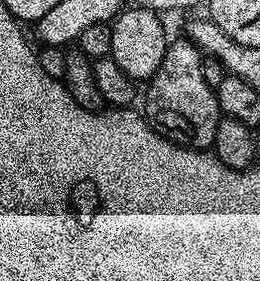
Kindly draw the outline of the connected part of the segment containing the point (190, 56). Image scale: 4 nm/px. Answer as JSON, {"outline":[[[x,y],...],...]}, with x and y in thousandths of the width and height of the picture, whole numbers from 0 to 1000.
{"outline":[[[696,135],[642,164],[615,246],[569,288],[554,409],[592,466],[646,502],[742,537],[792,537],[819,527],[838,456],[838,342],[827,313],[785,288],[785,256],[769,249],[777,185],[727,135]]]}

